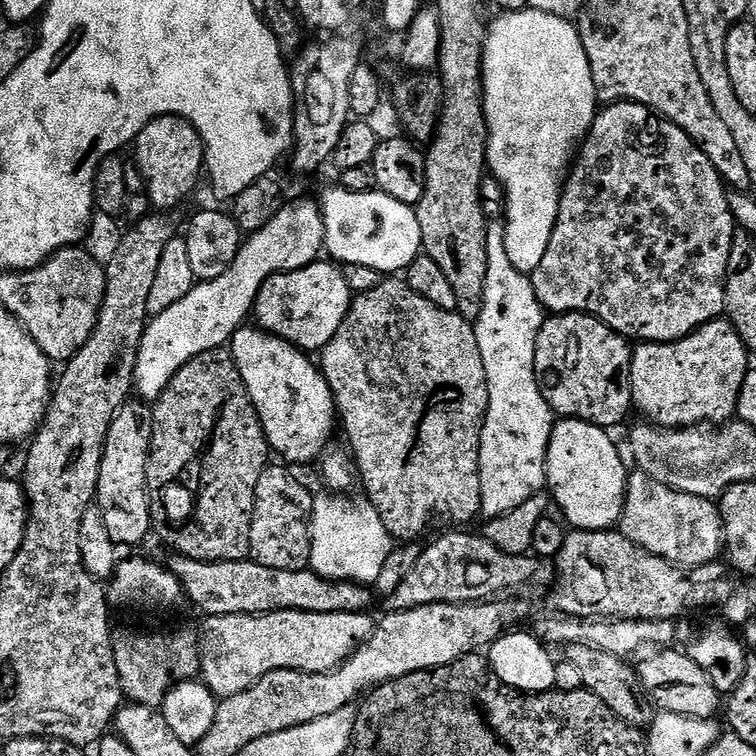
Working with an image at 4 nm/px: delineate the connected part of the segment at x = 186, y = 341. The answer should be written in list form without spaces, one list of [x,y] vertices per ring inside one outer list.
[[[289,199],[267,226],[262,226],[262,230],[251,233],[241,243],[238,258],[234,258],[234,262],[230,262],[230,270],[226,270],[226,274],[222,274],[222,278],[196,283],[190,290],[190,294],[186,294],[186,298],[174,302],[174,306],[170,306],[170,310],[162,310],[162,314],[149,319],[148,327],[144,329],[144,337],[136,355],[135,395],[145,402],[157,401],[166,390],[168,383],[191,359],[197,358],[206,351],[225,347],[235,332],[245,327],[247,320],[244,319],[247,316],[249,319],[253,315],[256,296],[260,292],[261,286],[270,277],[283,272],[302,270],[306,266],[317,263],[324,251],[324,212],[321,211],[319,203],[315,199],[313,201]]]

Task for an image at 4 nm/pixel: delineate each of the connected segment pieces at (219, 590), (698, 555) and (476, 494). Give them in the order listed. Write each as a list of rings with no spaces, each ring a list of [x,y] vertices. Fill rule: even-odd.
[[[178,555],[171,559],[170,571],[179,578],[183,595],[187,599],[189,596],[208,616],[262,616],[265,612],[364,612],[374,599],[365,585],[350,580],[323,580],[311,570],[270,570],[270,566],[262,566],[251,558],[213,564]]]
[[[639,470],[629,475],[618,530],[630,538],[630,542],[642,546],[642,550],[681,568],[711,564],[721,555],[724,547],[720,509],[711,499],[680,493]]]
[[[384,278],[378,286],[374,286],[374,290],[366,290],[353,299],[342,326],[338,326],[338,334],[334,334],[334,338],[330,338],[328,345],[319,353],[318,367],[324,373],[332,391],[342,432],[344,428],[345,434],[348,435],[348,444],[352,447],[350,456],[354,461],[359,483],[360,480],[364,483],[363,495],[368,503],[374,506],[374,510],[378,510],[378,518],[382,518],[382,526],[386,526],[393,541],[419,541],[421,539],[419,536],[427,530],[432,515],[439,508],[456,523],[453,524],[456,526],[468,526],[464,524],[470,523],[475,516],[481,515],[480,435],[488,413],[488,383],[486,370],[482,366],[482,350],[478,350],[478,338],[473,321],[461,316],[457,311],[438,310],[434,302],[426,302],[422,294],[414,294],[414,290],[410,290],[407,279]]]

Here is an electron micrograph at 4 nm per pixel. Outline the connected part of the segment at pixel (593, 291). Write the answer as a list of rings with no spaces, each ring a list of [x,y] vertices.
[[[617,102],[601,107],[576,153],[568,179],[564,181],[554,234],[550,234],[550,246],[546,246],[542,262],[538,262],[538,270],[530,274],[540,307],[552,314],[587,312],[590,316],[598,317],[603,324],[610,326],[618,335],[629,341],[650,344],[669,344],[681,340],[692,332],[697,332],[703,324],[721,319],[724,316],[726,266],[730,262],[732,239],[738,231],[737,222],[728,205],[728,193],[729,189],[724,179],[718,170],[714,170],[710,158],[681,128],[657,116],[651,108],[641,104]]]

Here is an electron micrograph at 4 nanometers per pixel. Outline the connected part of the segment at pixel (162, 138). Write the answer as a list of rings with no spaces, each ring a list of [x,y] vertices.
[[[160,116],[157,120],[152,120],[136,136],[134,149],[136,148],[136,157],[134,163],[144,179],[144,190],[148,193],[148,202],[153,209],[161,213],[171,213],[171,208],[176,208],[192,191],[196,188],[196,179],[201,179],[205,171],[204,166],[204,143],[194,130],[194,126],[188,120],[183,120],[181,116]]]

